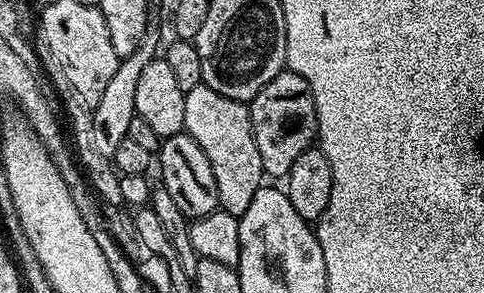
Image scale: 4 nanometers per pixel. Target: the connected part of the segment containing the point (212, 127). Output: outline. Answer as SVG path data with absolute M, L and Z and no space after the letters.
M204 84L191 88L185 92L184 133L190 134L195 144L203 148L207 160L211 160L220 209L240 219L241 214L247 212L257 189L263 185L259 148L255 148L248 105L231 100Z

